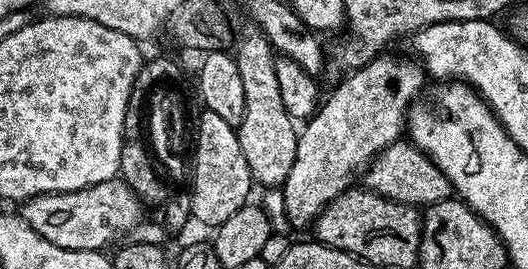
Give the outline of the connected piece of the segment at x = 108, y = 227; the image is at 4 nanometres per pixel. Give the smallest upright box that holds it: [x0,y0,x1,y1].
[20,178,144,252]

